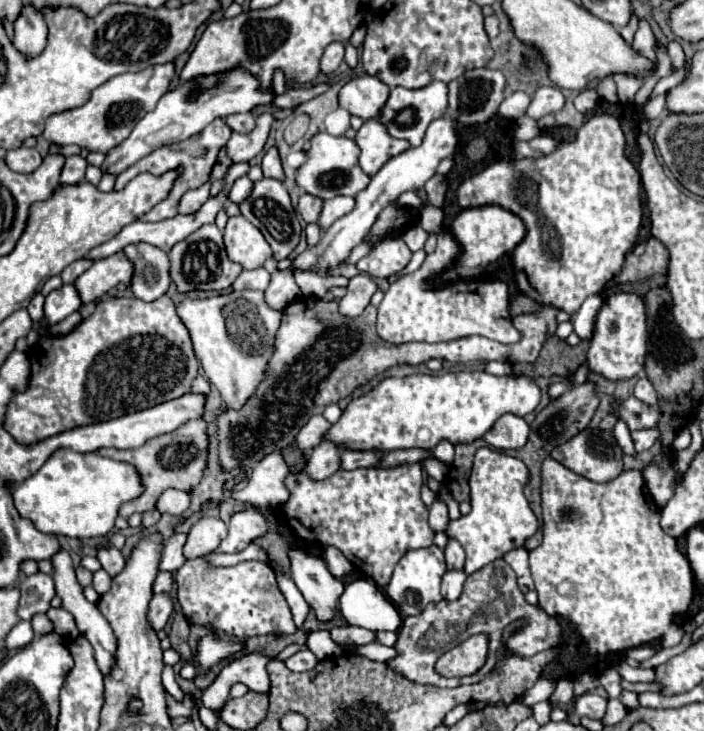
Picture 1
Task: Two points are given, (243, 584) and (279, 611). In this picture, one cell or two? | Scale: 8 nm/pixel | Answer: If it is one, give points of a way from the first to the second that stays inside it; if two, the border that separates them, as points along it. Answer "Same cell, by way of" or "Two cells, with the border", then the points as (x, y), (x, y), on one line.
Same cell, by way of (257, 596)

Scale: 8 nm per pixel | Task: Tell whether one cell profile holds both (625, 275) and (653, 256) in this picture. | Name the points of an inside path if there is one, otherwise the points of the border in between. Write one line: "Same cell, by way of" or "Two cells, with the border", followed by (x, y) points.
Same cell, by way of (640, 266)

